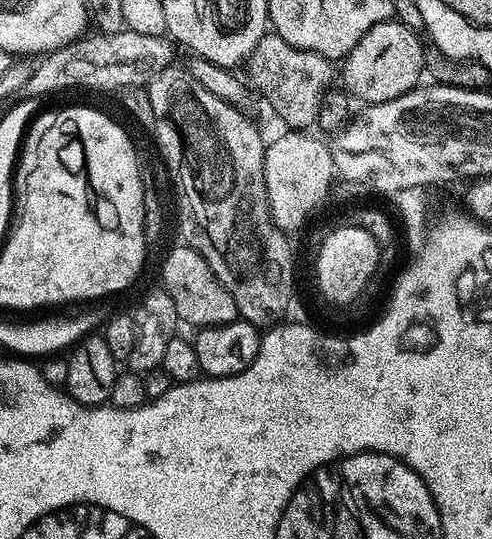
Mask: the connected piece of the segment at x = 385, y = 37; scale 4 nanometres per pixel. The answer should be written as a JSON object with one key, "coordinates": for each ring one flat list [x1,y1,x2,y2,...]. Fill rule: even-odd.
{"coordinates":[[389,20,382,24,374,24,374,28,370,28,370,32,366,32,366,36,362,36,362,40,358,40,358,44,354,44,354,48,348,53,347,58,343,59,344,82,348,85,346,87,347,93,353,99,361,98,361,103,371,104,394,100,406,92,415,90,417,86,421,85,423,78,420,77,425,77,426,74,424,60,426,46,420,41,422,41,421,35,415,34,413,30,403,26,401,22]]}

